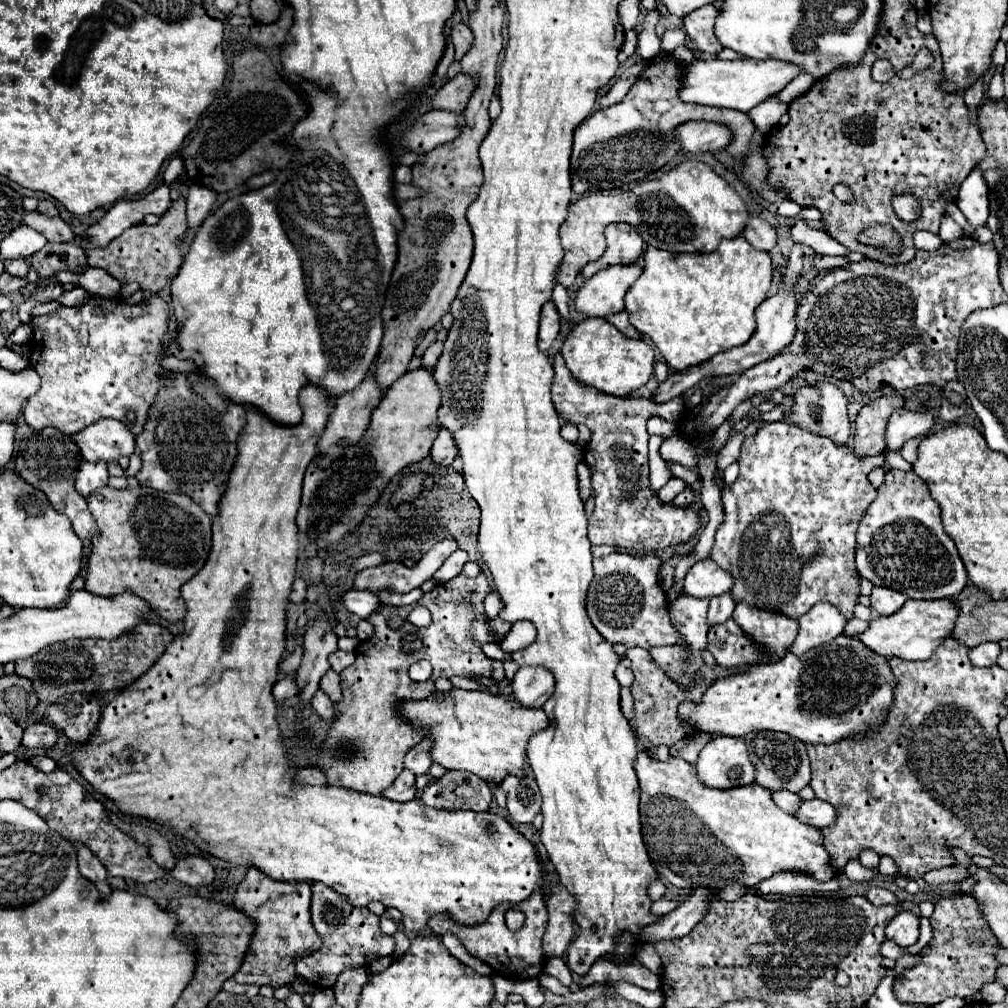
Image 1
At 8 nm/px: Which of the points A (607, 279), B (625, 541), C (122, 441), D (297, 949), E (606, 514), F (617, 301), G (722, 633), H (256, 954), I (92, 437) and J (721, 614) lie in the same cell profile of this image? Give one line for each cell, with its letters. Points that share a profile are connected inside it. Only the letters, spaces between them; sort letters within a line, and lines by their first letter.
A F
B E
C I
D H
G
J

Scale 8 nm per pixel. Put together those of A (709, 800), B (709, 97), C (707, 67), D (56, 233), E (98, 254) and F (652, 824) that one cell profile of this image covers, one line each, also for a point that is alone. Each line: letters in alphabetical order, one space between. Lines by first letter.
A F
B C
D
E

